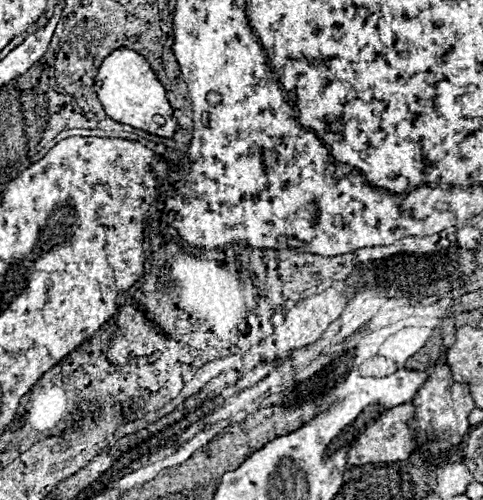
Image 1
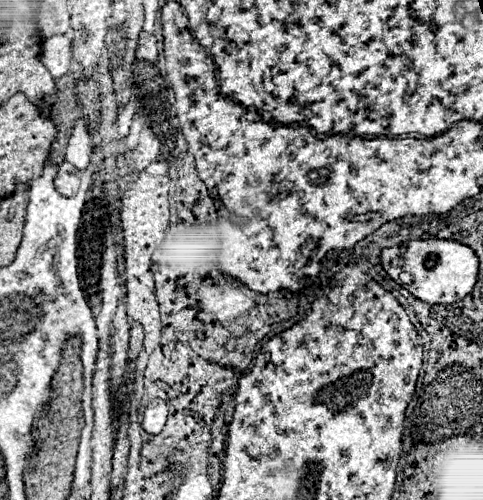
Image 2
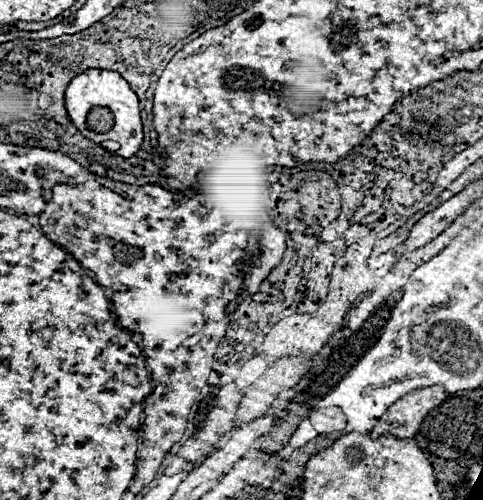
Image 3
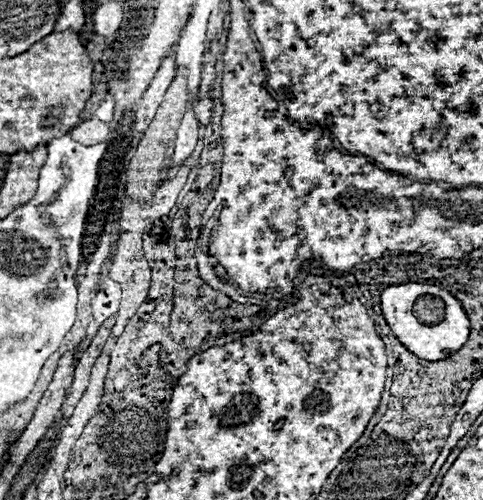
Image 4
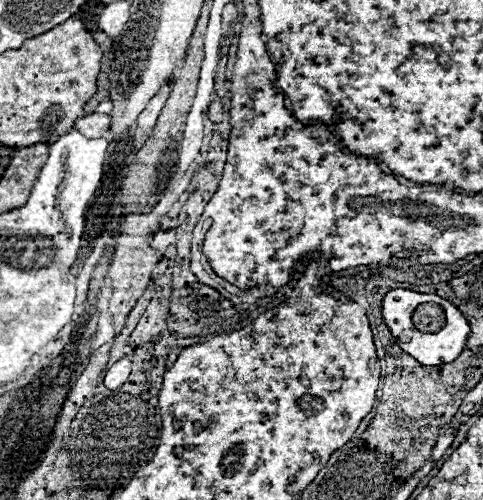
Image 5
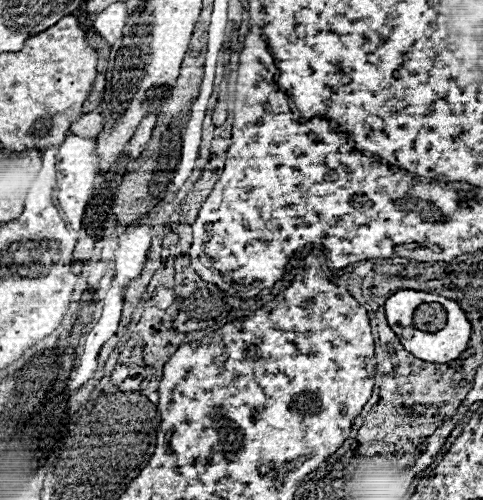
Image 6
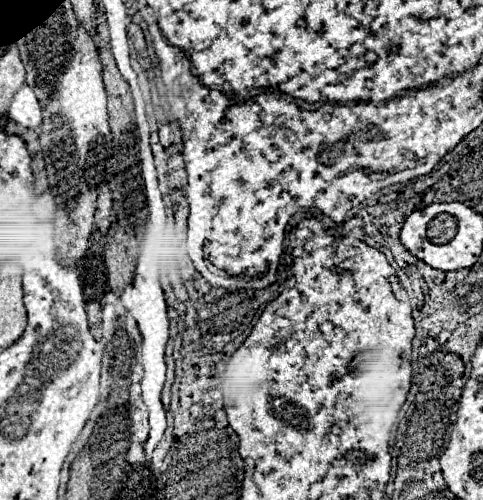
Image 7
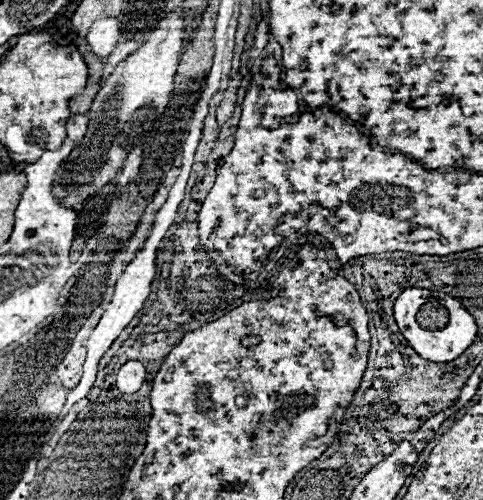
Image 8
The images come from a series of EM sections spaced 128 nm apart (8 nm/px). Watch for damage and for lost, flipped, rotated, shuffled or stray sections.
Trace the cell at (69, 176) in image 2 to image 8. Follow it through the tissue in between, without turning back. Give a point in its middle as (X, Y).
(77, 126)

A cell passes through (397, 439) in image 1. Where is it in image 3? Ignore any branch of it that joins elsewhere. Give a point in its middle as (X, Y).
(402, 419)

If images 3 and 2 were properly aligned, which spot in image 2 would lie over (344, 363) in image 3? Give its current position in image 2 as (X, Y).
(90, 231)

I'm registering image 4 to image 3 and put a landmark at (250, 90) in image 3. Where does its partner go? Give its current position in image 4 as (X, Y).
(301, 400)

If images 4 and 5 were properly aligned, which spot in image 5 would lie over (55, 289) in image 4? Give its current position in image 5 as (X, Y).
(53, 281)

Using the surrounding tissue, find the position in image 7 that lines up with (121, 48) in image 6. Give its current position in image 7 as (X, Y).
(46, 120)

